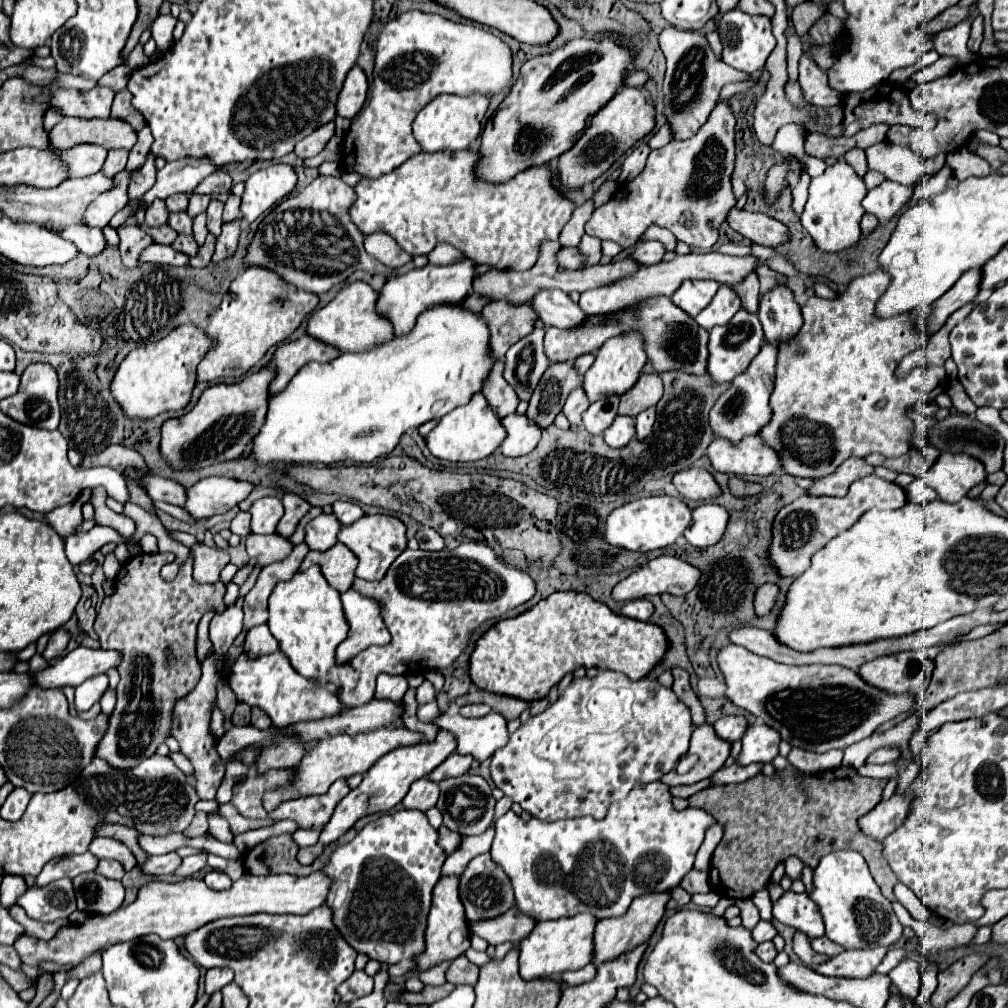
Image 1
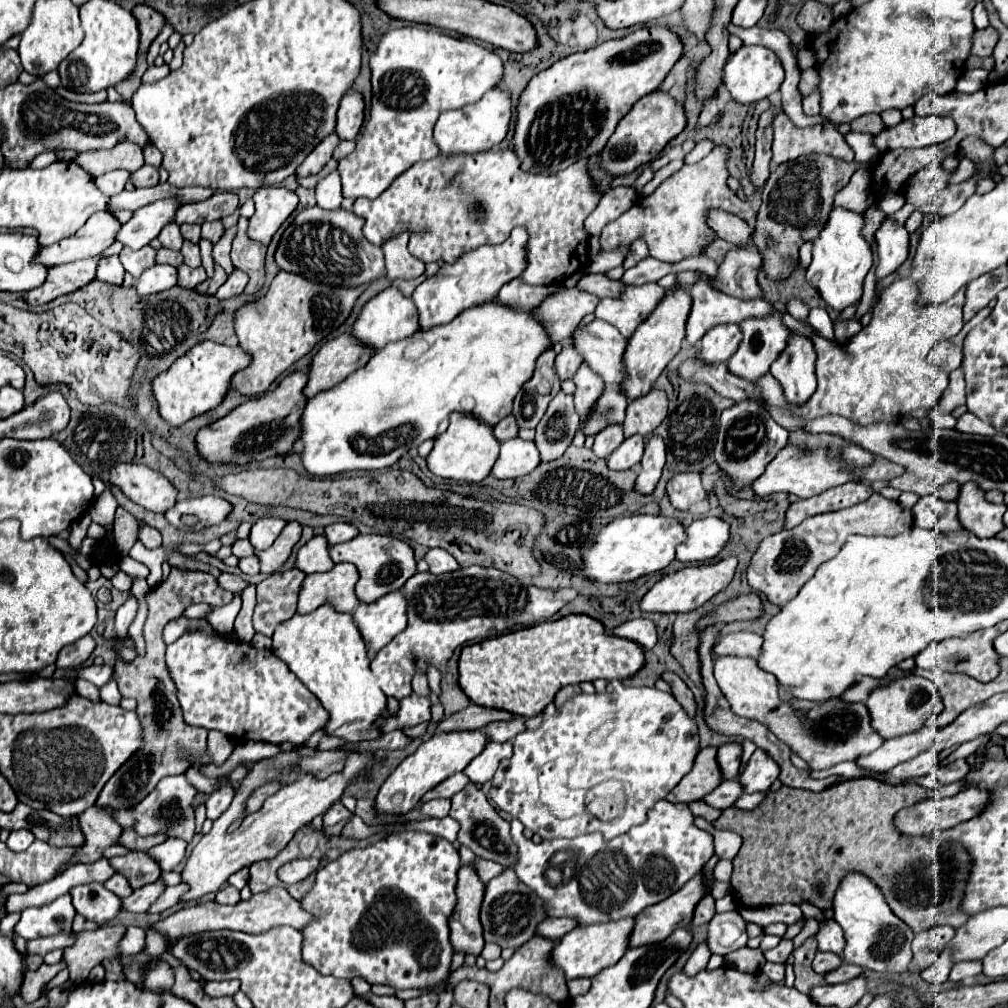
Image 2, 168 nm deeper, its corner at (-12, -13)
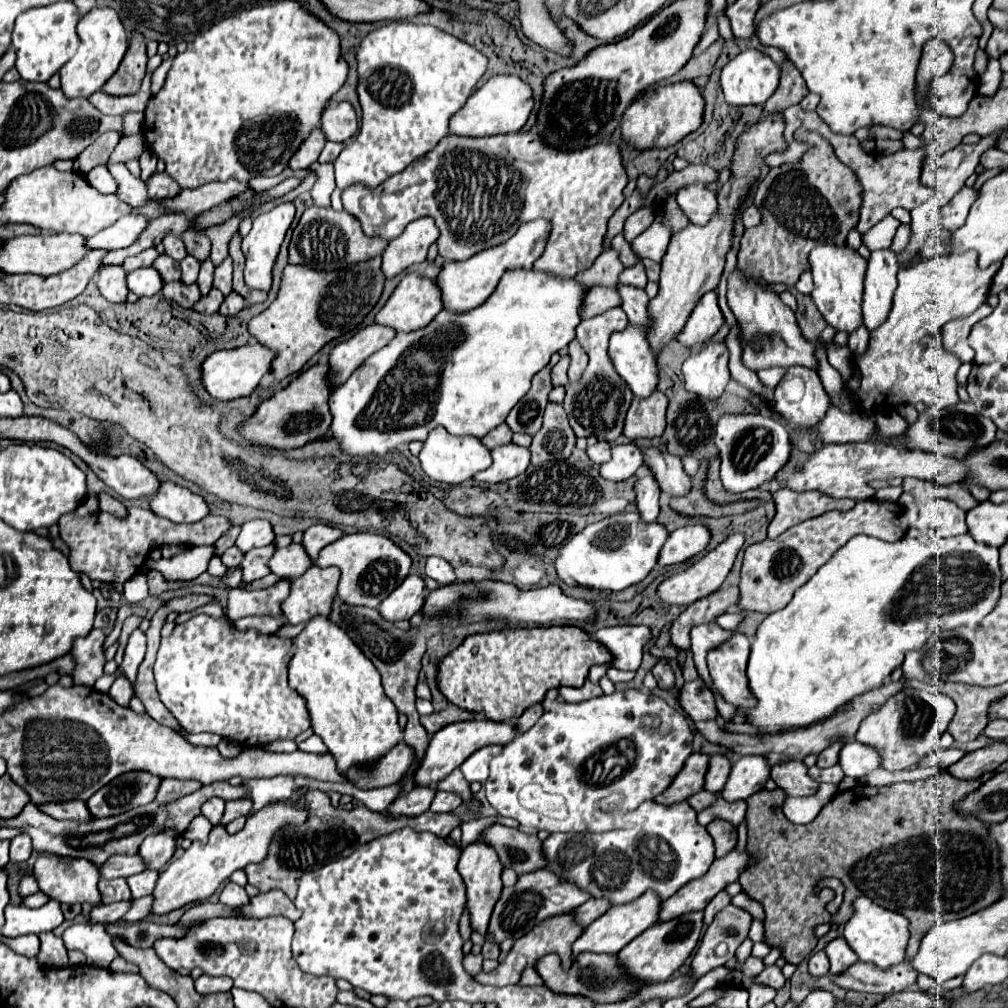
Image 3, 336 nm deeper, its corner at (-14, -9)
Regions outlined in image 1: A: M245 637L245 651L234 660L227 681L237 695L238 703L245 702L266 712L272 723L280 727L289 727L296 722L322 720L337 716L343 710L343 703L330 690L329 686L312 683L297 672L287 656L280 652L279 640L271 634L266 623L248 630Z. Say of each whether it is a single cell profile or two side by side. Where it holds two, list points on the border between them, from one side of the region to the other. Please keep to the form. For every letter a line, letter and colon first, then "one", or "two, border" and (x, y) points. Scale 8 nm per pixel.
A: two, border (279, 650), (273, 650), (270, 653), (254, 658), (243, 653)

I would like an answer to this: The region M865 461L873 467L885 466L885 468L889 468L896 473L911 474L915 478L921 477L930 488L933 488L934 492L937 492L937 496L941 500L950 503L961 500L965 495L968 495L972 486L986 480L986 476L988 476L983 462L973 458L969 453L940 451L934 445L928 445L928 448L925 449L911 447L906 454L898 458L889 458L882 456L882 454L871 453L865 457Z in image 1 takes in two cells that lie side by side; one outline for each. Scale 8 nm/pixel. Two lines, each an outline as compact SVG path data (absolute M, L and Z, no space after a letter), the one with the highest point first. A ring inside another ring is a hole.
M928 445L928 448L925 449L911 447L906 454L898 458L871 453L865 457L865 461L873 467L885 466L885 468L889 468L896 473L907 473L915 478L921 477L922 479L939 455L940 450L938 448L934 445Z
M940 451L922 479L941 500L954 503L968 495L972 486L986 480L986 476L983 462L969 453Z

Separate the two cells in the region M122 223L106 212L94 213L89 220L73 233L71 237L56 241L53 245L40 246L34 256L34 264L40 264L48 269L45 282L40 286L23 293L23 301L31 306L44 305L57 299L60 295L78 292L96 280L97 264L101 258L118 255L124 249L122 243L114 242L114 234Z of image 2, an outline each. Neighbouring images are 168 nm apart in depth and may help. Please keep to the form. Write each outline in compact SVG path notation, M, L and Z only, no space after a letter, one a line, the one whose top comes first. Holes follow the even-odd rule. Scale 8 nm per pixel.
M94 213L71 237L56 241L53 245L40 246L34 256L34 264L51 269L95 257L114 243L114 234L121 225L109 213Z
M114 242L105 251L95 257L48 269L45 282L23 293L23 301L31 306L44 305L57 299L60 295L78 292L96 280L97 264L101 258L118 255L124 249L122 243Z

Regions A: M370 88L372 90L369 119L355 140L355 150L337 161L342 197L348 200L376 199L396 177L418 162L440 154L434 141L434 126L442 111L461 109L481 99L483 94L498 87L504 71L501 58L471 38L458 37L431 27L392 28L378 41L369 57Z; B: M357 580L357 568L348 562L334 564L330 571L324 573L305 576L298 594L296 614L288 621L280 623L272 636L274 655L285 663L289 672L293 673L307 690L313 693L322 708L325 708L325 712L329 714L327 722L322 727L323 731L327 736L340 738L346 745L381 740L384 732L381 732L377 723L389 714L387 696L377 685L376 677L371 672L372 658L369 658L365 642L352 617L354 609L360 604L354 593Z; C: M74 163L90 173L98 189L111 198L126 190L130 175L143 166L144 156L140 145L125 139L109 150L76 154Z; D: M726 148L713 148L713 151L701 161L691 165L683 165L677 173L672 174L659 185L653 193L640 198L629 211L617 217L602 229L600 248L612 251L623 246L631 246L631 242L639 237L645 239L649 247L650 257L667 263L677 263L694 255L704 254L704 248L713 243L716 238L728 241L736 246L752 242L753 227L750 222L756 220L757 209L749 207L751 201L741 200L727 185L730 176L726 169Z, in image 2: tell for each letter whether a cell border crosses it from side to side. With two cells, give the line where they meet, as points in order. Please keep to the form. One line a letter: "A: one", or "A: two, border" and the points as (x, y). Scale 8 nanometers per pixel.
A: one
B: two, border (296, 614), (308, 613), (322, 604), (330, 604), (339, 612), (351, 614)
C: two, border (132, 173), (122, 168), (117, 168), (94, 178)
D: two, border (749, 224), (732, 212), (712, 207), (705, 214), (705, 224), (716, 237)

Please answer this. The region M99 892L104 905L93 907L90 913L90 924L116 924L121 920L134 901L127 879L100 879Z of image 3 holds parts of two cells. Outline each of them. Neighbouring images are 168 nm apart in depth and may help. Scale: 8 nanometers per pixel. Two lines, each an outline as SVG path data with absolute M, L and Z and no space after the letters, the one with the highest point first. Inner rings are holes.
M102 878L99 880L98 887L104 904L126 901L132 898L132 891L125 878L110 880Z
M131 898L126 901L93 907L90 911L90 924L116 924L127 913L127 910L131 908L133 901L134 898Z

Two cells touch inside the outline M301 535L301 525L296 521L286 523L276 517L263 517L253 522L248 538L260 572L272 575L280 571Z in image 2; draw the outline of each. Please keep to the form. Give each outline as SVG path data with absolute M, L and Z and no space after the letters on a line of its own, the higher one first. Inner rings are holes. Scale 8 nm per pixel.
M263 517L253 522L248 538L250 545L254 547L254 551L264 551L273 545L285 525L287 525L286 521L276 517Z
M296 521L289 522L281 530L281 534L277 536L273 545L264 551L254 551L254 556L257 557L258 565L260 565L260 572L272 575L280 571L282 565L290 558L294 546L300 541L301 535L301 525Z

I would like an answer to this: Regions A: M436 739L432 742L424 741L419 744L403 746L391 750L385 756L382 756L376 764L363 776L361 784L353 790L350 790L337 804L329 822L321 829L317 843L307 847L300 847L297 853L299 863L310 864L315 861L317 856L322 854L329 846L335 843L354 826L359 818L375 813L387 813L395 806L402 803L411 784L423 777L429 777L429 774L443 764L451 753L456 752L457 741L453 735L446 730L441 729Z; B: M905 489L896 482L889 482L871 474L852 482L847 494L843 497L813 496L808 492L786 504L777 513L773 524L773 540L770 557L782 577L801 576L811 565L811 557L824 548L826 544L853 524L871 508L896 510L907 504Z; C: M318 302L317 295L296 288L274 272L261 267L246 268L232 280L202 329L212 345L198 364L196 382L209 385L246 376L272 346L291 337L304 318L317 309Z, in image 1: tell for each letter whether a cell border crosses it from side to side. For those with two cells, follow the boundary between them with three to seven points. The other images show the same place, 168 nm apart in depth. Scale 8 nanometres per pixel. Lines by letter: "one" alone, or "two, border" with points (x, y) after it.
A: one
B: one
C: one

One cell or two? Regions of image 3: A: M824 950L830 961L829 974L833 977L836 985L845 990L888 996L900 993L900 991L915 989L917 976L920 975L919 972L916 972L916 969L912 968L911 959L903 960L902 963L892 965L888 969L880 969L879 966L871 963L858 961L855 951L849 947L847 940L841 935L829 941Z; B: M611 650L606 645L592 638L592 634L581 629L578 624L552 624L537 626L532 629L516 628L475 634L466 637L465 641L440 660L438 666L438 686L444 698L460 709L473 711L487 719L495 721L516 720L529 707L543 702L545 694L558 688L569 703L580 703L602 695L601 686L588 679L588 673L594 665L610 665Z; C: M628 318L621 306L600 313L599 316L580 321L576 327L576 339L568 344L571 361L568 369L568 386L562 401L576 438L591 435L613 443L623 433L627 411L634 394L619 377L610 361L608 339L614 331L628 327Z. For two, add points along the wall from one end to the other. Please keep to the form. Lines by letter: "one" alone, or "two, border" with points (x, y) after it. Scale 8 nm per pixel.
A: two, border (857, 959), (839, 974), (832, 976)
B: two, border (587, 678), (581, 685), (561, 685), (558, 688)
C: two, border (576, 338), (587, 353), (587, 364), (579, 380), (568, 384)

